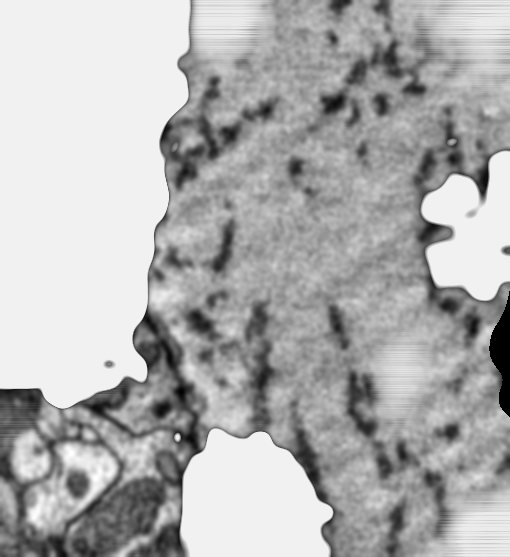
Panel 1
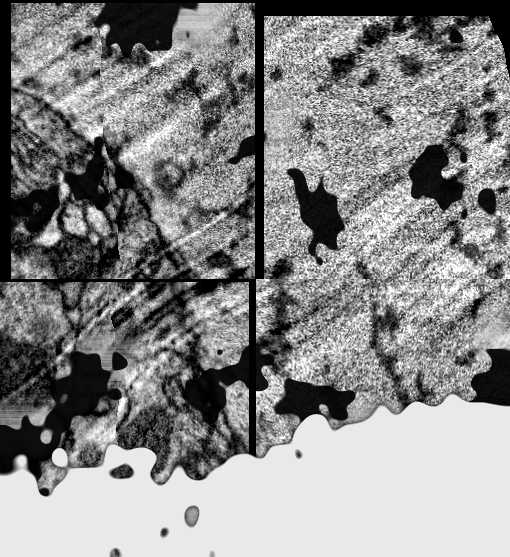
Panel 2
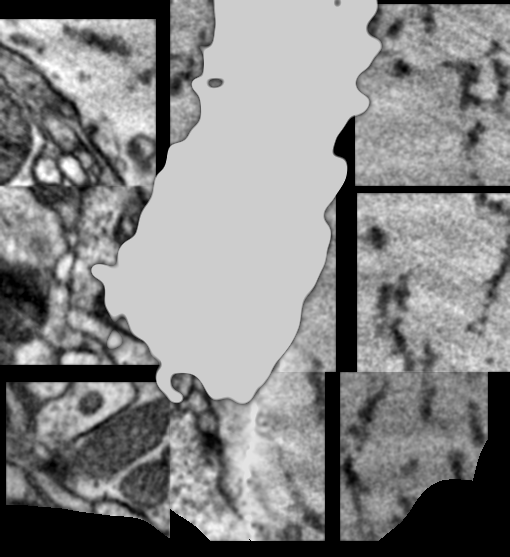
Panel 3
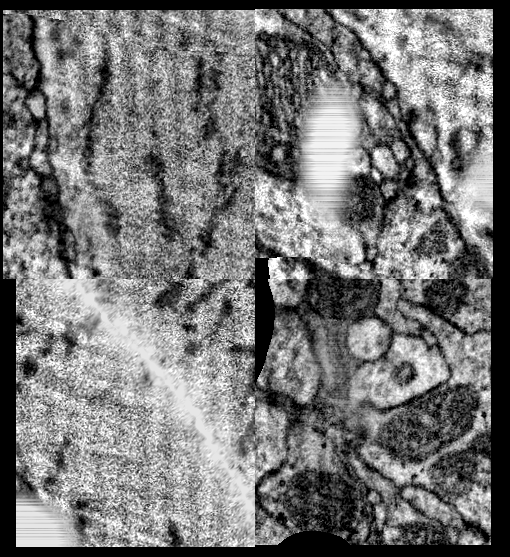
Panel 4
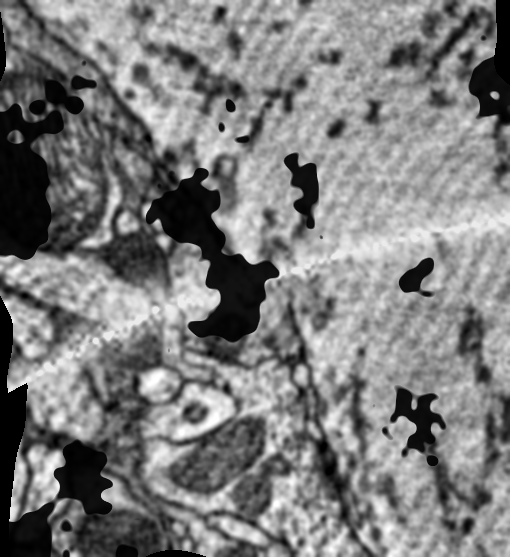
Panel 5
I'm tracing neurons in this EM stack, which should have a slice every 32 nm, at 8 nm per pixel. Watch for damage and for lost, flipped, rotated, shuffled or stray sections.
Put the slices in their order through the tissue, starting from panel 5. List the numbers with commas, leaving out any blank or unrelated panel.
5, 4, 3, 2, 1

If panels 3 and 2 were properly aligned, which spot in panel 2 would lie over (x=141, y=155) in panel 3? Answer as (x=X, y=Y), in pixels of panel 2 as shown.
(x=168, y=183)

